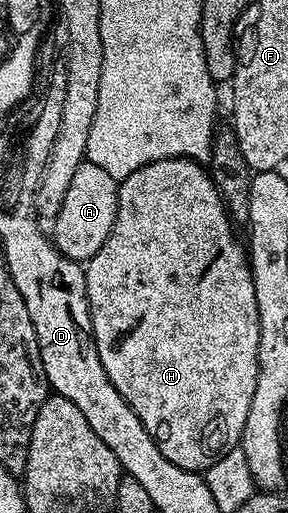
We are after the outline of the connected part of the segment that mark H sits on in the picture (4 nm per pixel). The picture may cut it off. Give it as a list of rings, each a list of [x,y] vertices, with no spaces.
[[[168,158],[167,160],[155,160],[151,164],[147,164],[143,168],[139,168],[135,172],[131,172],[131,176],[120,179],[118,188],[118,212],[114,226],[111,228],[110,234],[106,238],[106,242],[99,252],[95,252],[93,258],[90,258],[85,266],[85,283],[87,284],[87,300],[89,301],[89,315],[91,316],[91,324],[93,325],[93,339],[97,345],[99,352],[99,360],[103,364],[103,372],[107,372],[107,376],[111,380],[111,384],[115,384],[115,388],[119,388],[119,396],[123,396],[123,400],[127,400],[127,404],[131,404],[131,408],[135,412],[135,416],[139,416],[139,420],[143,424],[143,428],[147,428],[147,432],[151,436],[151,440],[159,448],[159,452],[163,452],[163,456],[167,456],[167,460],[171,460],[171,464],[175,464],[184,470],[196,470],[198,472],[206,472],[221,457],[227,456],[232,450],[238,449],[241,444],[241,433],[243,432],[243,424],[247,424],[247,411],[251,408],[251,396],[255,396],[255,384],[257,383],[257,357],[259,356],[259,308],[255,300],[255,284],[253,283],[253,267],[247,257],[246,247],[237,240],[238,231],[232,222],[229,221],[229,215],[226,214],[224,201],[220,193],[216,190],[216,186],[210,178],[210,171],[206,169],[202,163],[192,162],[190,158]]]

